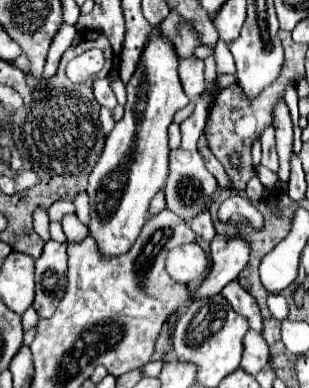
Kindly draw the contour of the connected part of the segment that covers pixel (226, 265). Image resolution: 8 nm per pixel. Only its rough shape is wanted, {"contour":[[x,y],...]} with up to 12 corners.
{"contour":[[215,236],[205,286],[191,300],[219,294],[247,266],[247,242]]}

